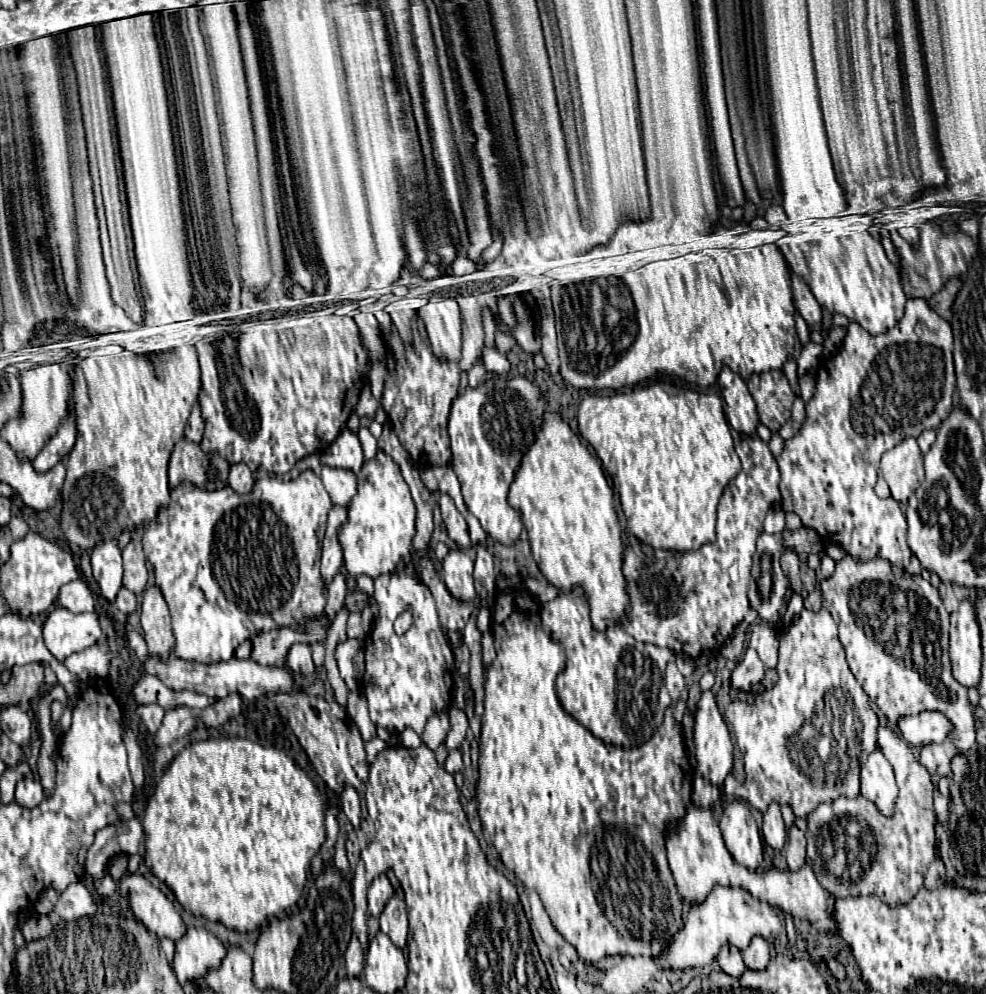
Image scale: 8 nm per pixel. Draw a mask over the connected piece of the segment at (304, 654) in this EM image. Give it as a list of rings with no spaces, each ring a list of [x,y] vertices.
[[[294,644],[288,650],[286,664],[294,674],[302,676],[313,675],[316,671],[315,664],[312,660],[312,650],[308,644]]]

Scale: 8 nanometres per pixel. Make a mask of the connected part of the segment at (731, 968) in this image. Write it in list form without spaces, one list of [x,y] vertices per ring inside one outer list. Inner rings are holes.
[[[722,946],[716,960],[718,960],[720,968],[726,974],[730,974],[732,978],[738,978],[738,974],[742,974],[742,970],[746,970],[746,966],[742,962],[742,956],[740,956],[740,950],[734,948],[734,946]]]

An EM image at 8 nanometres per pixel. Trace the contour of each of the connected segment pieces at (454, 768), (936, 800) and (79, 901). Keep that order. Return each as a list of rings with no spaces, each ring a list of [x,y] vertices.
[[[452,750],[444,762],[444,770],[450,774],[456,774],[462,770],[462,754],[460,750]]]
[[[935,788],[933,793],[933,803],[934,810],[939,822],[944,825],[946,824],[949,816],[948,812],[948,799],[946,799],[942,794]]]
[[[74,882],[68,884],[64,892],[60,892],[52,914],[64,920],[78,920],[82,916],[94,916],[96,912],[98,908],[94,906],[90,892],[84,888],[84,884]]]

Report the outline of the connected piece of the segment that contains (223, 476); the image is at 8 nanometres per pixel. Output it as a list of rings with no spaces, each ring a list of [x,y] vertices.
[[[182,438],[170,456],[170,488],[188,480],[204,490],[220,490],[228,486],[228,470],[230,464],[220,454],[204,454],[198,444]]]

